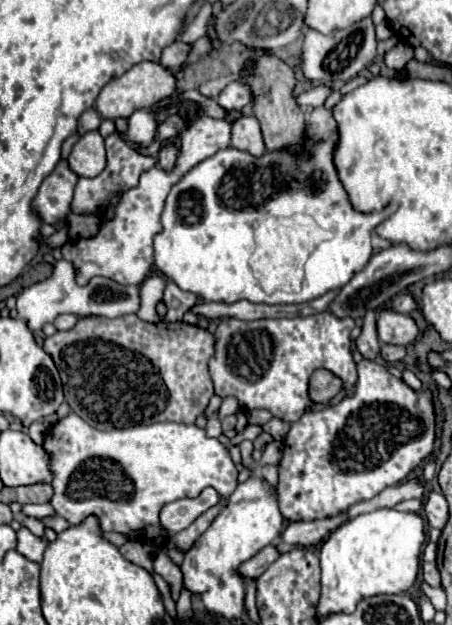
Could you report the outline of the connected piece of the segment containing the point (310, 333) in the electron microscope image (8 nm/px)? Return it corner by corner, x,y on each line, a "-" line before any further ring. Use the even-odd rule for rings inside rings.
324,311
324,313
316,313
312,317
294,317
294,319
256,319
256,321
240,321
240,319
222,319
218,323
218,329
214,333
216,337
216,351
210,359
210,377
214,381
214,391
220,395
220,397
236,397
240,401
240,405
244,409
268,409
274,417
280,417
284,421
298,421
304,413
304,409
308,405
312,405
310,397
308,397
308,379
310,375
316,371
316,369
328,369
332,371
334,375
338,375
342,381
344,381
344,387
346,387
346,393
352,393
354,389
354,383
356,383
356,363
352,359
352,351
350,351
350,333
354,329
354,319
352,317
344,317
344,319
338,319
336,315

